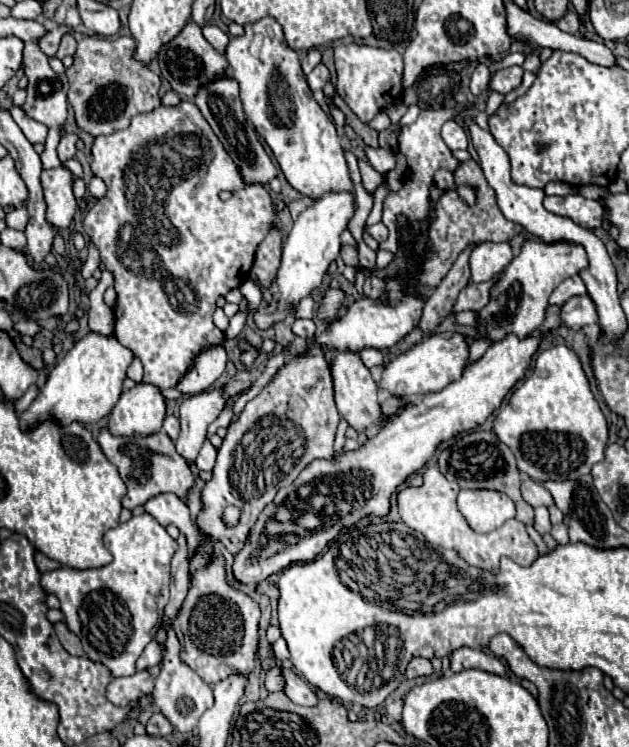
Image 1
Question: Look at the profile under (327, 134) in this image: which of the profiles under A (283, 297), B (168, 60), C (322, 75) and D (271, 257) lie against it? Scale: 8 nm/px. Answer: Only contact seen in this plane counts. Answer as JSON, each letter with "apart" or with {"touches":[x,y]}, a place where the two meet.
{"A":{"touches":[335,192]},"B":{"touches":[228,63]},"C":{"touches":[308,84]},"D":"apart"}

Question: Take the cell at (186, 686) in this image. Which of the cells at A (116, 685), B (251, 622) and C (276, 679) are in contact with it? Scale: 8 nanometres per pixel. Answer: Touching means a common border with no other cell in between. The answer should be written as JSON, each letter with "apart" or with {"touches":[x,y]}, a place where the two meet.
{"A":{"touches":[153,686]},"B":{"touches":[185,663]},"C":"apart"}

